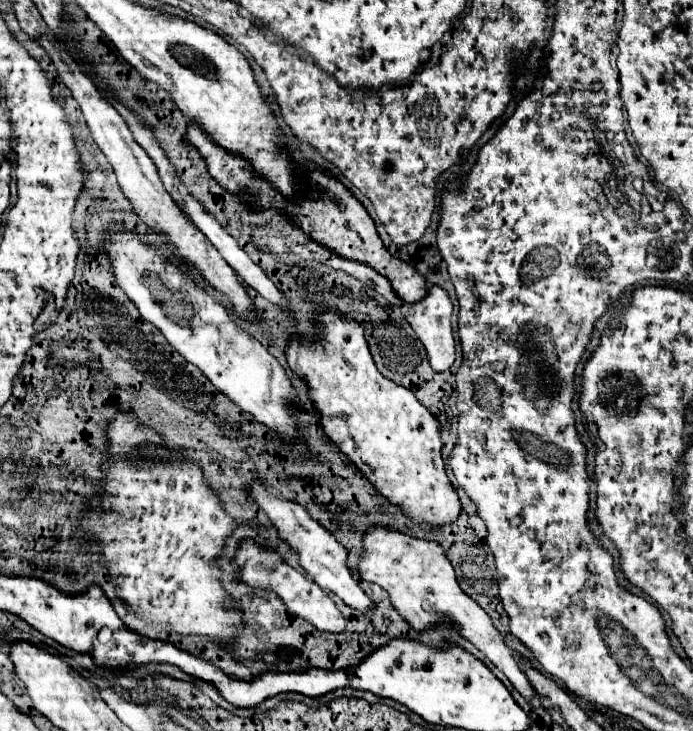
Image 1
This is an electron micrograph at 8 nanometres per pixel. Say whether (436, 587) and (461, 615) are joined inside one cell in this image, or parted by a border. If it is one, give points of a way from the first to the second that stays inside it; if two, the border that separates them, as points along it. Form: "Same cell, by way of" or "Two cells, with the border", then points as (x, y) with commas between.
Same cell, by way of (448, 598)

